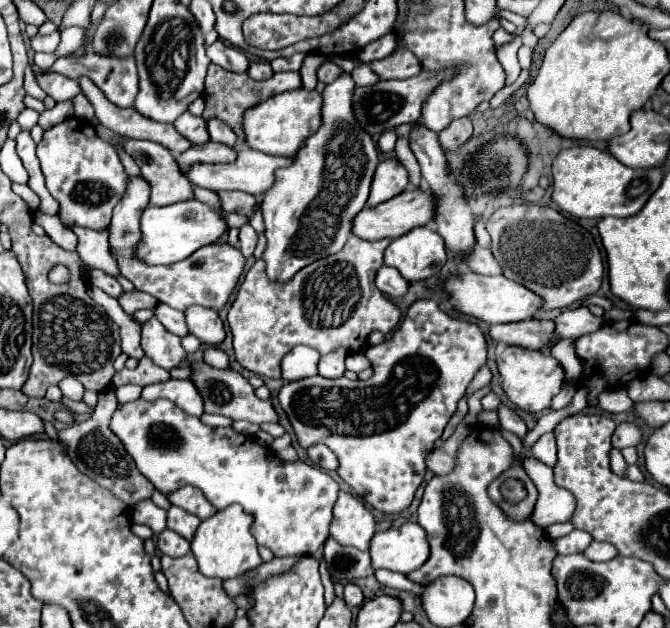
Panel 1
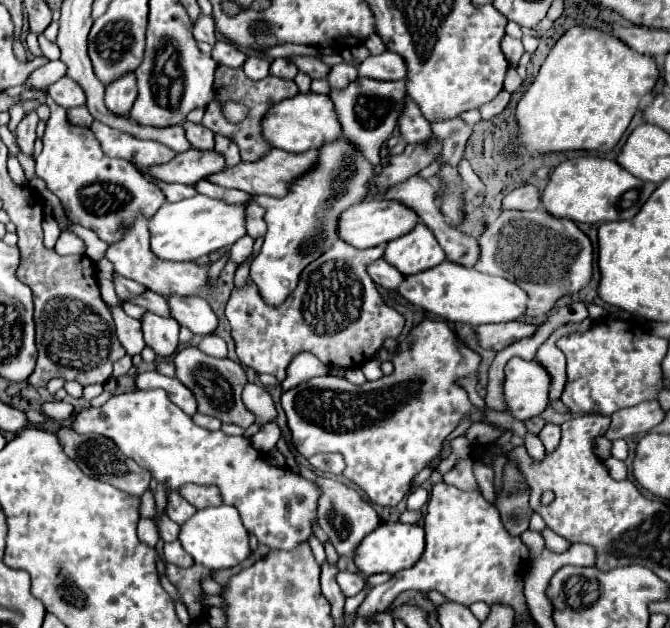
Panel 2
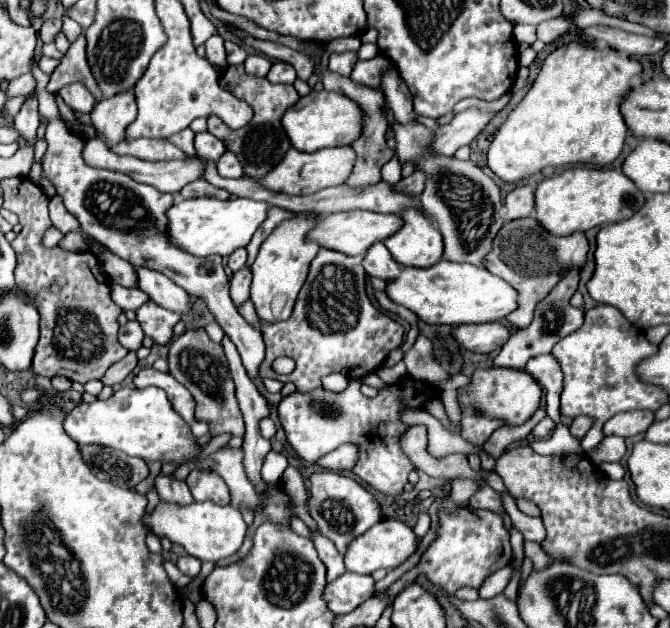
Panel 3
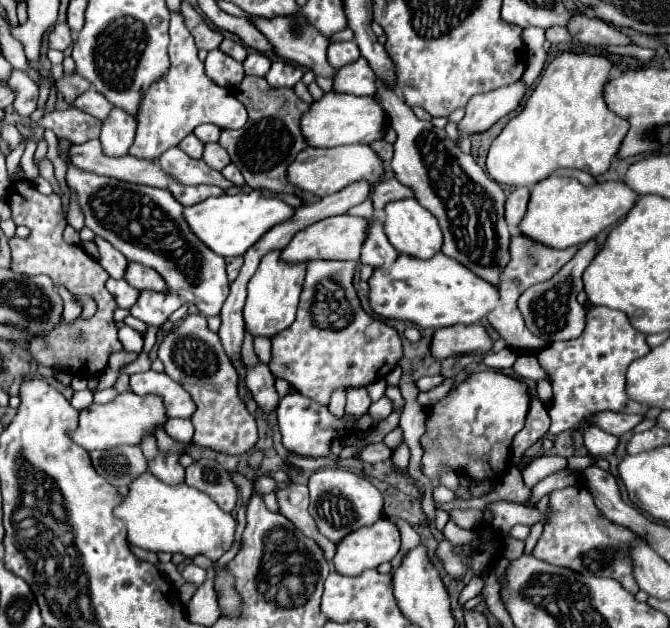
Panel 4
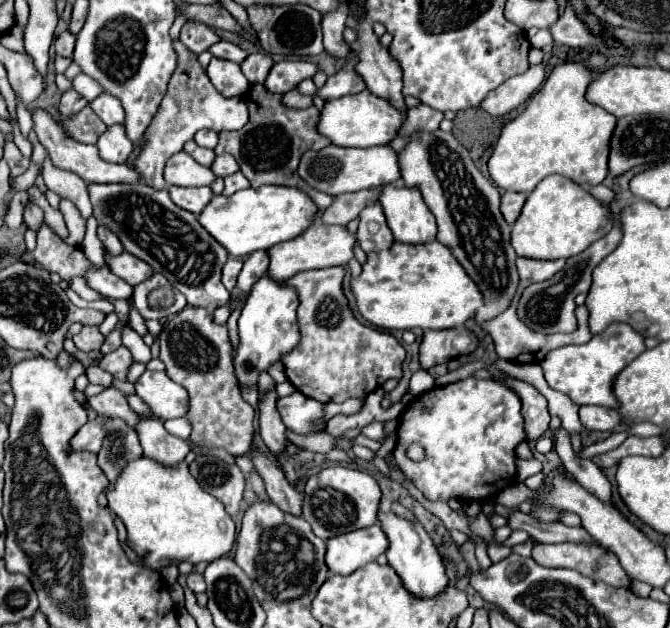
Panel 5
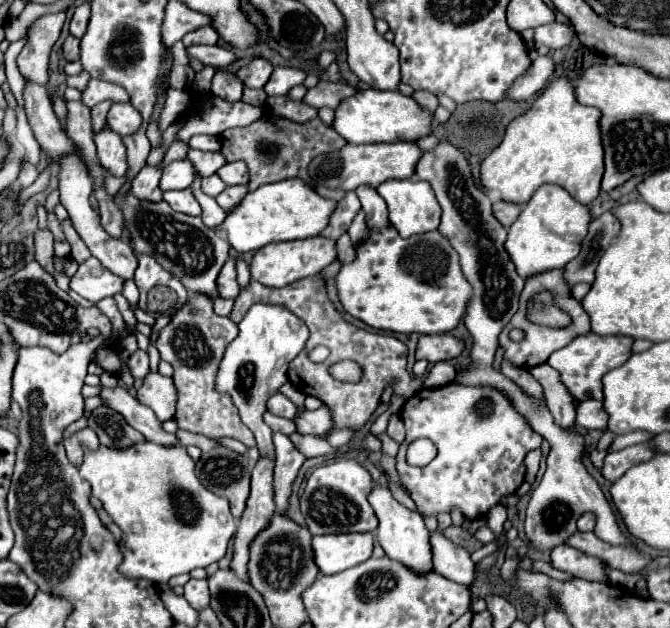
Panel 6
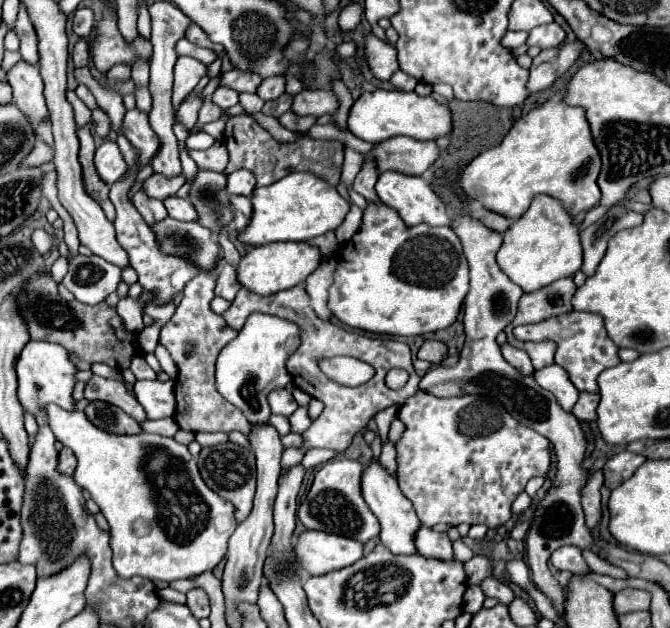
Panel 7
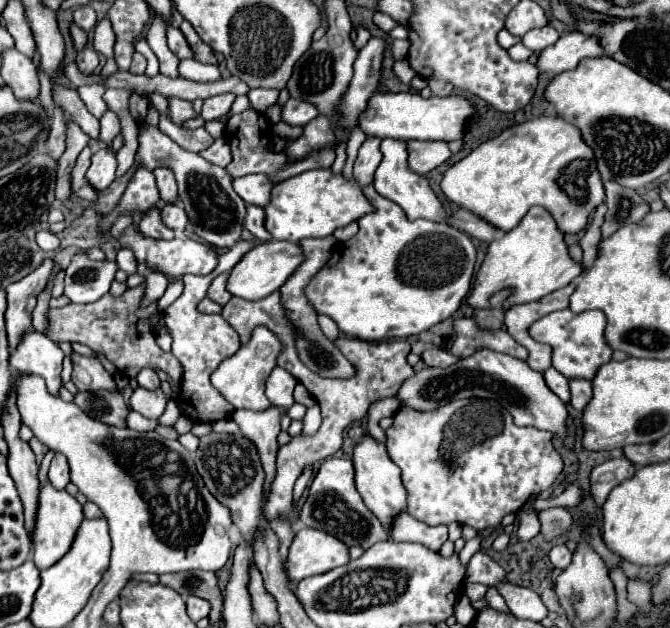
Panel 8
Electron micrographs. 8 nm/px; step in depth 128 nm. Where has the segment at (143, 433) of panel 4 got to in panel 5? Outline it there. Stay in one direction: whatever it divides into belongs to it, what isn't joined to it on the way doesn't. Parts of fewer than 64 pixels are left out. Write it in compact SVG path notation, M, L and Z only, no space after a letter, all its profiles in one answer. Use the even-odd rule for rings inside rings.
M96 416L94 420L88 420L72 438L72 448L76 450L88 450L98 452L102 448L102 442L106 438L106 418L108 416Z

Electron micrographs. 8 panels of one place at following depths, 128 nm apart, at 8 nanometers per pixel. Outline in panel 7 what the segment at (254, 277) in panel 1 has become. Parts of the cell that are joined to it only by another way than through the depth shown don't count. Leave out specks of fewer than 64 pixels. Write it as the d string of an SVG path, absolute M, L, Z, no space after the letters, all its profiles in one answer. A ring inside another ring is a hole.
M294 286L294 288L288 288L288 290L282 290L282 292L274 292L270 296L260 296L248 288L240 288L238 296L234 298L232 306L224 312L224 320L240 330L246 322L246 318L252 314L252 312L264 312L264 314L276 314L280 318L288 318L292 322L296 322L300 328L302 328L302 344L300 348L290 356L290 360L286 362L286 368L288 372L292 374L292 382L296 388L304 390L306 394L310 394L312 398L318 398L324 402L324 412L312 422L312 426L302 434L304 438L304 446L302 448L286 448L284 454L282 454L282 468L288 468L288 466L294 466L302 460L302 456L306 454L308 448L330 448L330 450L336 450L336 452L344 452L354 434L356 432L362 432L368 424L368 420L392 406L392 404L398 404L402 406L412 394L418 392L418 384L420 384L420 376L416 374L414 366L412 366L412 358L410 358L410 348L404 344L404 342L398 342L390 337L383 338L368 338L364 334L358 334L358 332L352 332L352 330L346 330L334 322L324 322L320 320L314 310L310 308L310 296L308 292L304 290L304 286ZM334 356L354 356L358 360L364 360L368 362L370 366L376 368L376 374L372 380L368 380L366 384L362 386L356 386L356 388L348 388L348 386L340 386L336 382L332 382L330 378L326 378L318 366L320 360L324 358L334 358ZM392 368L404 368L408 374L410 374L410 380L406 382L406 386L402 390L390 390L386 388L384 384L384 376L388 370Z

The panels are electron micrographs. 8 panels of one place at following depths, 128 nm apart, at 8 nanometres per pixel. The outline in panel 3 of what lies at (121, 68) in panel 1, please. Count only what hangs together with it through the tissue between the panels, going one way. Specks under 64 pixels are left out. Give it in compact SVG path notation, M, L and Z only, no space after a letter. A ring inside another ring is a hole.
M24 74L16 80L12 80L12 84L8 86L8 92L6 96L8 98L14 98L14 96L26 96L26 94L32 94L36 90L36 78L32 74ZM124 90L112 98L100 100L90 114L92 124L106 138L106 144L116 144L124 138L126 126L136 118L136 96L132 90Z

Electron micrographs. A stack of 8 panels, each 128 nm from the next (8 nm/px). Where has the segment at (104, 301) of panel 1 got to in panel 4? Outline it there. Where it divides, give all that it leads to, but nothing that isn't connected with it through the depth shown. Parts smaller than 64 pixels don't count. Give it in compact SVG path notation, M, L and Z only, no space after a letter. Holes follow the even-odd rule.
M122 326L118 330L118 340L122 342L122 346L128 352L136 352L136 354L142 352L142 336L136 330L132 330L130 326Z

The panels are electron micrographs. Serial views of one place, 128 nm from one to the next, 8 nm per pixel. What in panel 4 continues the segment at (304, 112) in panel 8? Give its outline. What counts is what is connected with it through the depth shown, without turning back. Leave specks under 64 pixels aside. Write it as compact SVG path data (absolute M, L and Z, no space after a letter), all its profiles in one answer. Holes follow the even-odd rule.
M360 56L354 64L348 64L338 70L334 80L334 92L356 94L356 96L374 96L378 90L376 74L370 64Z

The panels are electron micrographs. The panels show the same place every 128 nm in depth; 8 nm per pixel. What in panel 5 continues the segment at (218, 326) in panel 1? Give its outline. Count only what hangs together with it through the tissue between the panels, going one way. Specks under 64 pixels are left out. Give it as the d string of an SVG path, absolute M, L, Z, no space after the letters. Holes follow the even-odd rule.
M122 252L120 256L106 254L106 262L108 262L110 270L116 276L120 276L124 282L128 282L130 286L136 286L152 276L152 268L128 252Z

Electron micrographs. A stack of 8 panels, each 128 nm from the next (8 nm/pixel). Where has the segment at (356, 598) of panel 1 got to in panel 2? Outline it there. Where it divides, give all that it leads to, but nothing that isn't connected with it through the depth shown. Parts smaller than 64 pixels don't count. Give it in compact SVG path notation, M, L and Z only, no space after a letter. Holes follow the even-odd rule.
M340 572L336 576L336 582L338 582L338 586L340 586L340 590L344 592L346 598L356 596L364 588L364 580L358 574L352 574L352 572Z

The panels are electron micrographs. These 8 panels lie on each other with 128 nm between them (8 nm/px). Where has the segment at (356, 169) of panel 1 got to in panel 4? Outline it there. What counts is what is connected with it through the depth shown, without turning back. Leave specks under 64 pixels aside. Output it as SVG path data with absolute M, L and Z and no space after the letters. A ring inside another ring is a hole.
M340 42L340 44L330 44L328 46L328 62L334 68L348 66L360 58L360 50L354 42ZM282 250L268 252L260 260L256 274L248 282L244 322L246 322L246 328L250 330L252 336L270 336L272 338L276 332L288 328L296 318L298 296L302 292L308 262L284 262L280 254L282 254Z

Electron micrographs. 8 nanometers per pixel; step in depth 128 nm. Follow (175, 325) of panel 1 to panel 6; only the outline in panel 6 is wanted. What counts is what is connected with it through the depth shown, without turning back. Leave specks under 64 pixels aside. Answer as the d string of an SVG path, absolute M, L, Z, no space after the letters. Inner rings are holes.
M94 256L80 264L76 276L70 280L70 288L90 302L98 302L106 296L116 296L124 288L124 280L104 268Z

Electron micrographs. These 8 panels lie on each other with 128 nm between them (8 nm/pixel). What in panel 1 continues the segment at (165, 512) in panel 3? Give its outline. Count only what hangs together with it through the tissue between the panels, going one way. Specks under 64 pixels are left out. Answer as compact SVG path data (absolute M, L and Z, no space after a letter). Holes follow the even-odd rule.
M232 504L216 512L214 516L210 516L198 526L196 536L192 540L192 554L196 556L200 572L204 576L228 580L228 578L244 576L246 572L258 568L264 562L258 554L258 544L254 536L250 534L250 524L252 524L252 518L244 514L240 506Z

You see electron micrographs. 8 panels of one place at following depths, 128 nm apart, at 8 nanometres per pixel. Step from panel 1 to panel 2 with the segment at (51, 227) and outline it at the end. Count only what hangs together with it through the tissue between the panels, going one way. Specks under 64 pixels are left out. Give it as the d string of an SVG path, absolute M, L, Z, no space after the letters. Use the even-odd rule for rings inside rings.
M62 232L54 248L56 248L58 254L84 254L84 252L86 252L84 240L78 238L78 236L72 234L72 232Z

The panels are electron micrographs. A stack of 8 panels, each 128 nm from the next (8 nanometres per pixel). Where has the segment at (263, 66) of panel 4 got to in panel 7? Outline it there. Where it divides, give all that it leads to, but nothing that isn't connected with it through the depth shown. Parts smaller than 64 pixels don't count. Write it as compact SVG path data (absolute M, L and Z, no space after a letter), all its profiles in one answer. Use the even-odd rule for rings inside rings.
M232 68L230 72L226 72L222 76L222 86L228 86L236 92L256 92L258 86L262 84L262 76L258 76L256 72L250 72L250 70L238 70L238 68Z

